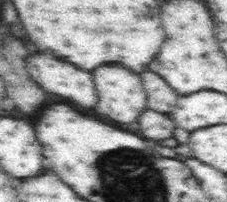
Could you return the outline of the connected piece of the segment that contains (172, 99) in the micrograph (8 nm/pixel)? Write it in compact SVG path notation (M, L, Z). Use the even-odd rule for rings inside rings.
M147 70L140 75L145 92L148 108L161 114L169 115L177 106L180 96L167 84L167 81L156 72Z

